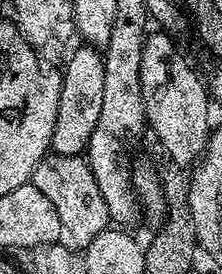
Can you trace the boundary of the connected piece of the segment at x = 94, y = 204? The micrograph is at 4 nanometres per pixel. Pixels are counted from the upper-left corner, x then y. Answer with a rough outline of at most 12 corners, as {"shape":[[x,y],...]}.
{"shape":[[48,154],[35,184],[72,245],[86,246],[111,215],[86,155]]}

